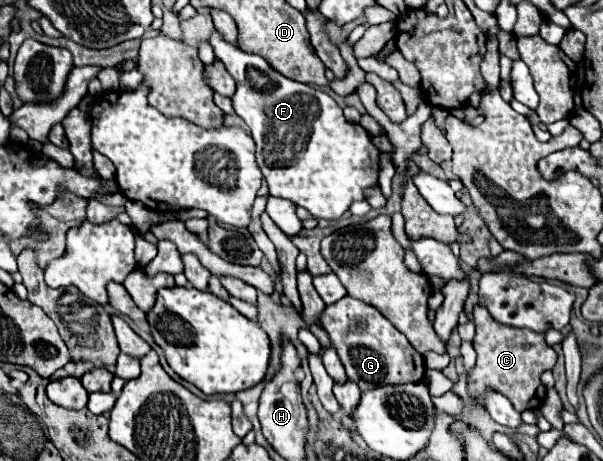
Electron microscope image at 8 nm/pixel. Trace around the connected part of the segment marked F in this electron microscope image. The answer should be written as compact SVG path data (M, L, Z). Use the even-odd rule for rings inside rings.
M215 30L209 42L215 50L215 56L221 58L221 62L227 66L229 74L237 82L237 92L231 96L231 102L235 112L249 126L251 136L257 144L257 164L269 186L269 196L291 200L297 206L303 206L313 218L325 220L341 218L343 212L347 212L353 202L363 200L363 190L377 184L381 156L381 152L373 146L367 130L363 130L359 124L347 122L343 110L323 90L281 76L265 62L265 58L241 52L235 44L225 42L225 38L221 38L221 34L217 34ZM249 72L257 72L259 76L257 84L249 78Z

